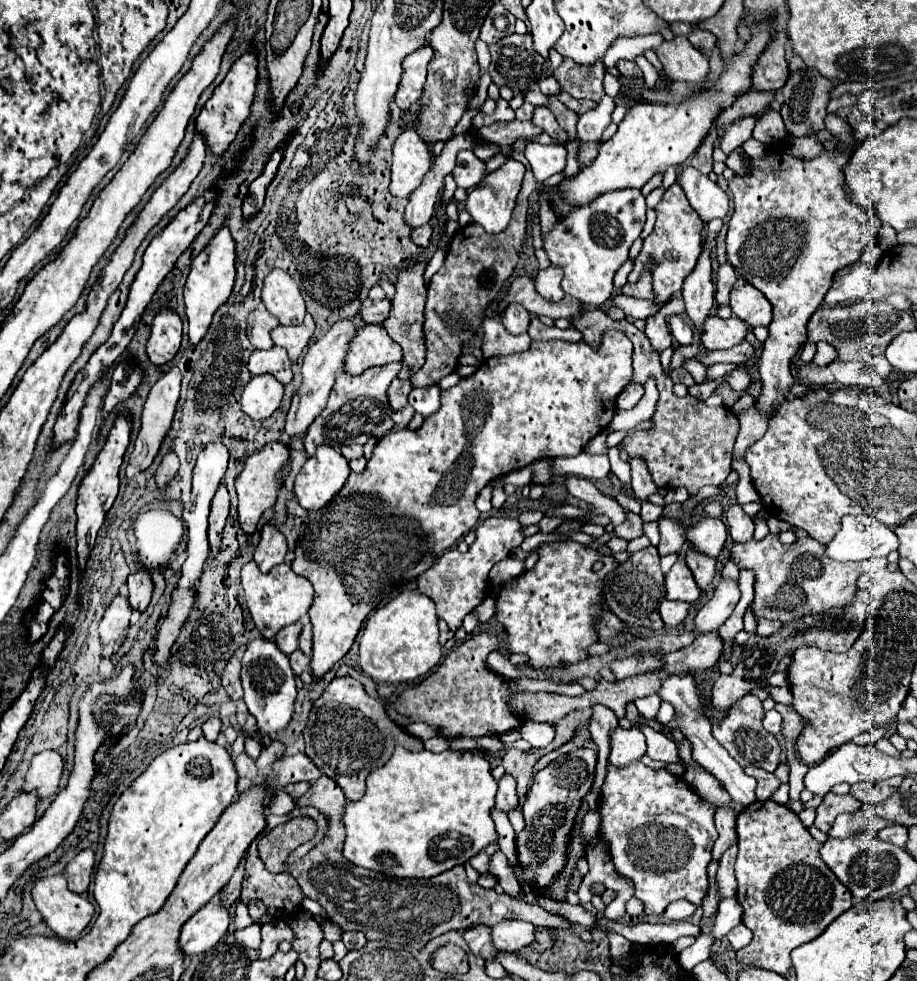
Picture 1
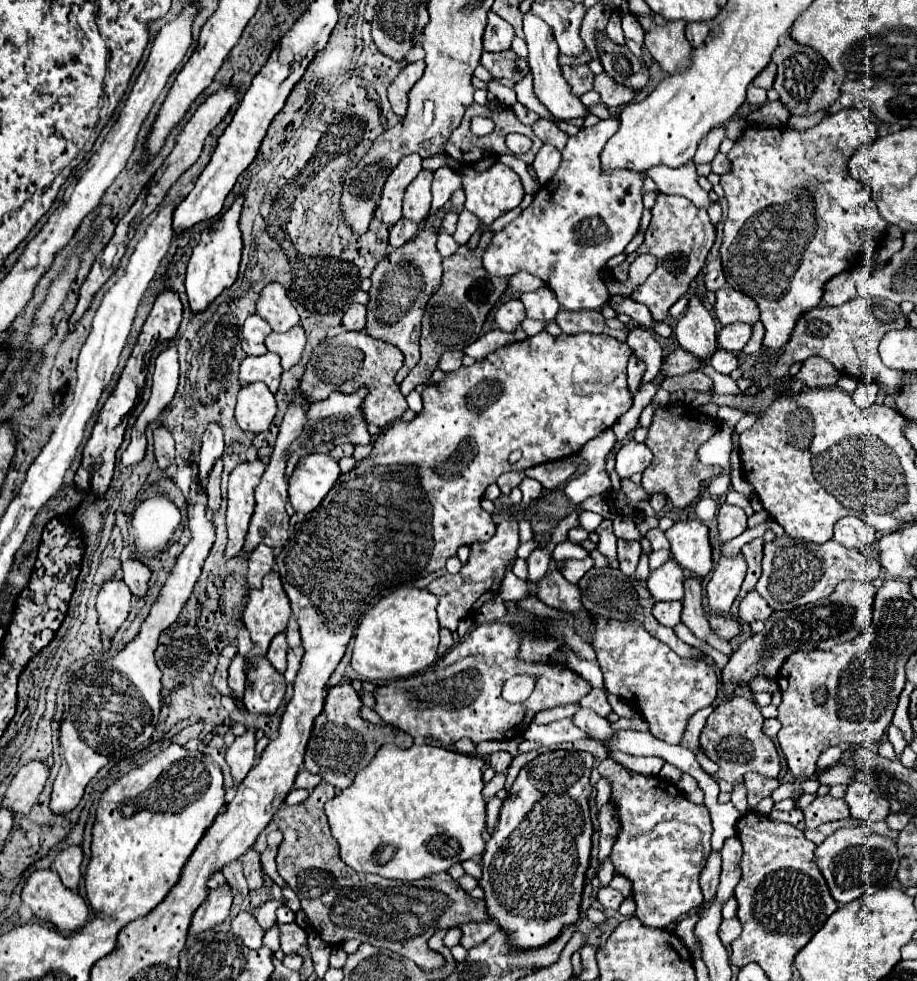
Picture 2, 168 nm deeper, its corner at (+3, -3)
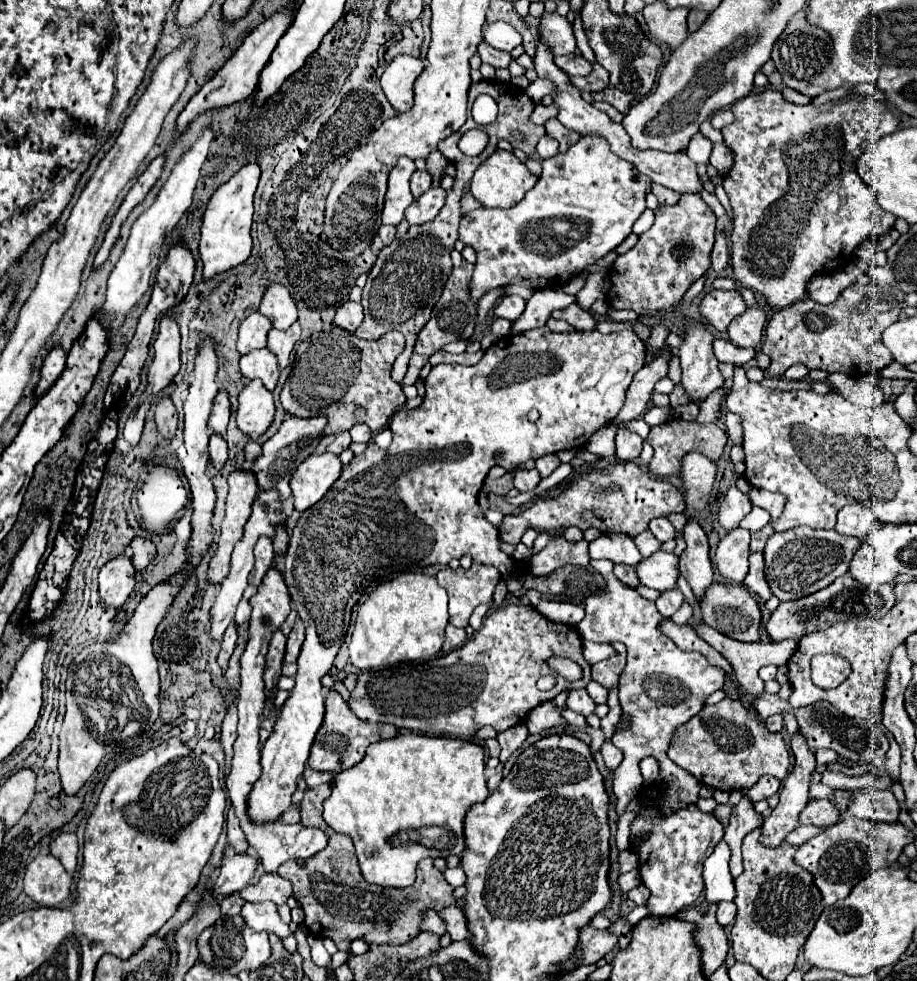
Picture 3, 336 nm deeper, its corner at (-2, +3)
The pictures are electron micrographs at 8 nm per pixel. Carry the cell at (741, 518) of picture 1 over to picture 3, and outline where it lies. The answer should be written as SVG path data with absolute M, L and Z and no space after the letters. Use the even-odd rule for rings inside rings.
M729 487L725 493L721 505L719 505L719 523L731 531L739 525L739 521L751 511L751 501L745 493L741 493L737 487Z

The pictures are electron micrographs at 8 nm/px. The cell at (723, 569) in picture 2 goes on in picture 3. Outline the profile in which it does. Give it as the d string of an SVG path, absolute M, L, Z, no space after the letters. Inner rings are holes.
M737 527L719 541L715 563L723 581L741 583L749 571L749 531Z

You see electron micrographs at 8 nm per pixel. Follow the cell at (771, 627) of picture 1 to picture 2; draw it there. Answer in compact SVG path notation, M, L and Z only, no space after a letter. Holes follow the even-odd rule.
M758 591L748 593L742 603L740 603L740 613L738 617L742 621L766 621L772 615L772 609L768 603L758 595Z

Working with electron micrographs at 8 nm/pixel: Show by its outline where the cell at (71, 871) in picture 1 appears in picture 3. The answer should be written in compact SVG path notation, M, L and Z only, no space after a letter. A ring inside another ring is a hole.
M59 833L51 841L51 855L61 861L67 873L77 869L77 837L75 833Z

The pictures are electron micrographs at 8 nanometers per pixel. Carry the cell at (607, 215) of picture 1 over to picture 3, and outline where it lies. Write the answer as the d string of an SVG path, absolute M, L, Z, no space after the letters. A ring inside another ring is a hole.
M581 137L579 143L575 143L573 147L569 147L567 153L557 153L549 159L543 159L541 161L541 167L543 167L543 173L537 181L537 185L523 197L523 201L519 201L517 205L509 207L509 209L491 209L491 207L479 207L479 209L473 209L469 211L467 215L461 217L459 221L459 241L467 247L473 247L475 255L477 255L477 263L475 263L475 269L473 269L473 277L469 281L469 299L479 301L487 291L495 289L495 287L505 287L505 285L523 285L527 289L533 289L533 291L539 291L539 289L549 289L549 287L563 287L569 279L577 277L587 265L593 265L595 261L599 261L601 257L605 257L609 251L613 251L629 233L631 233L631 227L635 223L635 219L645 211L645 195L651 191L651 179L647 175L641 175L633 163L627 163L625 159L617 157L615 153L609 151L607 143L599 137Z

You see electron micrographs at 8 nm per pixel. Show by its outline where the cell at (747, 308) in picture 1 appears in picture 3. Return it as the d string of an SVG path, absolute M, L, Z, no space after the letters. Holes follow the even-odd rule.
M711 289L701 305L699 305L699 313L701 313L701 321L705 325L711 325L715 331L725 333L729 323L741 315L747 309L743 297L739 295L739 291L721 291L721 289Z

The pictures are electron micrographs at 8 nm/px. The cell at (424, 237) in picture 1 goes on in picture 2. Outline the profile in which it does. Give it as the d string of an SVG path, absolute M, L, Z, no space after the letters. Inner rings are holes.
M400 219L392 231L390 231L390 245L392 247L402 247L404 243L408 243L414 235L418 233L418 225L414 221L406 221L406 219Z

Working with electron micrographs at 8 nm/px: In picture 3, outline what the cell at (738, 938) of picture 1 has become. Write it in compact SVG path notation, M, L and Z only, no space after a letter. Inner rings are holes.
M725 901L717 905L717 923L721 923L723 927L729 927L735 921L737 915L737 907L733 901Z

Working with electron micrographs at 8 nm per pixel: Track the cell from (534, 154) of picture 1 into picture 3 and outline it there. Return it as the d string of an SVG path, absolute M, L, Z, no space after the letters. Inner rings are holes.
M549 135L541 137L539 143L537 143L537 153L539 153L541 159L547 159L551 155L557 155L557 141L553 137L549 137Z

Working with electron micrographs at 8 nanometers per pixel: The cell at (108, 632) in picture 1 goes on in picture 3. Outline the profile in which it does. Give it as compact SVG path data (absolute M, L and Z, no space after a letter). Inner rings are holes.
M117 555L99 571L99 595L105 605L119 609L135 587L135 567L129 555Z

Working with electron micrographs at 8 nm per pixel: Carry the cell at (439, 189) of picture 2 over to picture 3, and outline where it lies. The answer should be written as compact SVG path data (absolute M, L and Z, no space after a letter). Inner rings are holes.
M433 187L425 195L421 195L421 199L415 199L409 209L405 209L405 219L411 225L433 221L443 203L445 203L445 189Z

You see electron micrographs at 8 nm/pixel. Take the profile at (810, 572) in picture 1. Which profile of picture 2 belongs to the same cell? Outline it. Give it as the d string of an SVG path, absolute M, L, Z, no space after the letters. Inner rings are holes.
M776 537L772 543L764 545L762 577L756 591L768 601L774 611L790 611L834 593L836 585L844 579L876 579L880 575L880 565L856 549L846 549L834 539L828 543L808 543L792 537Z

